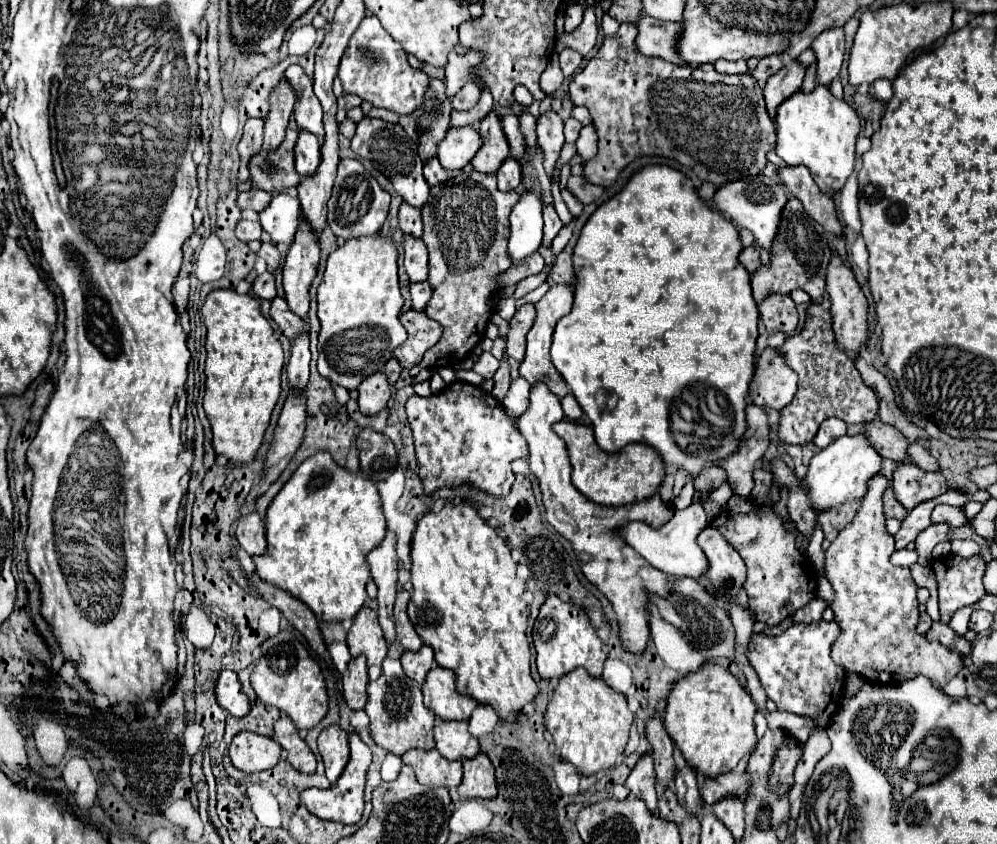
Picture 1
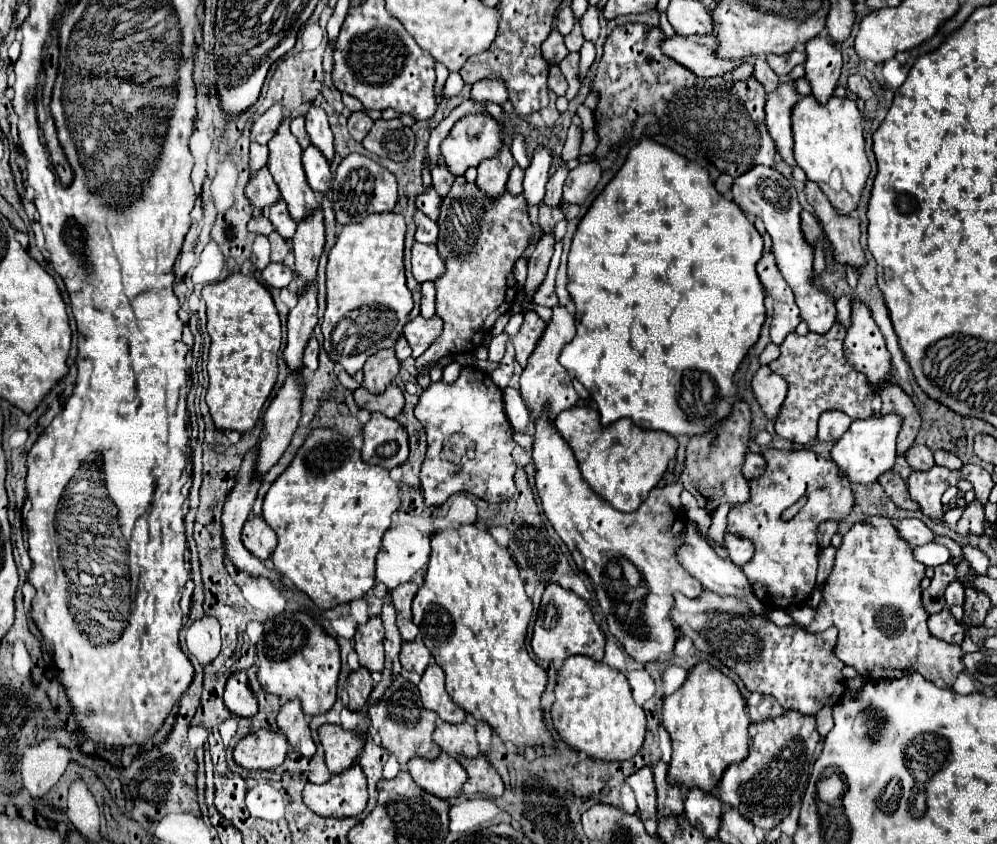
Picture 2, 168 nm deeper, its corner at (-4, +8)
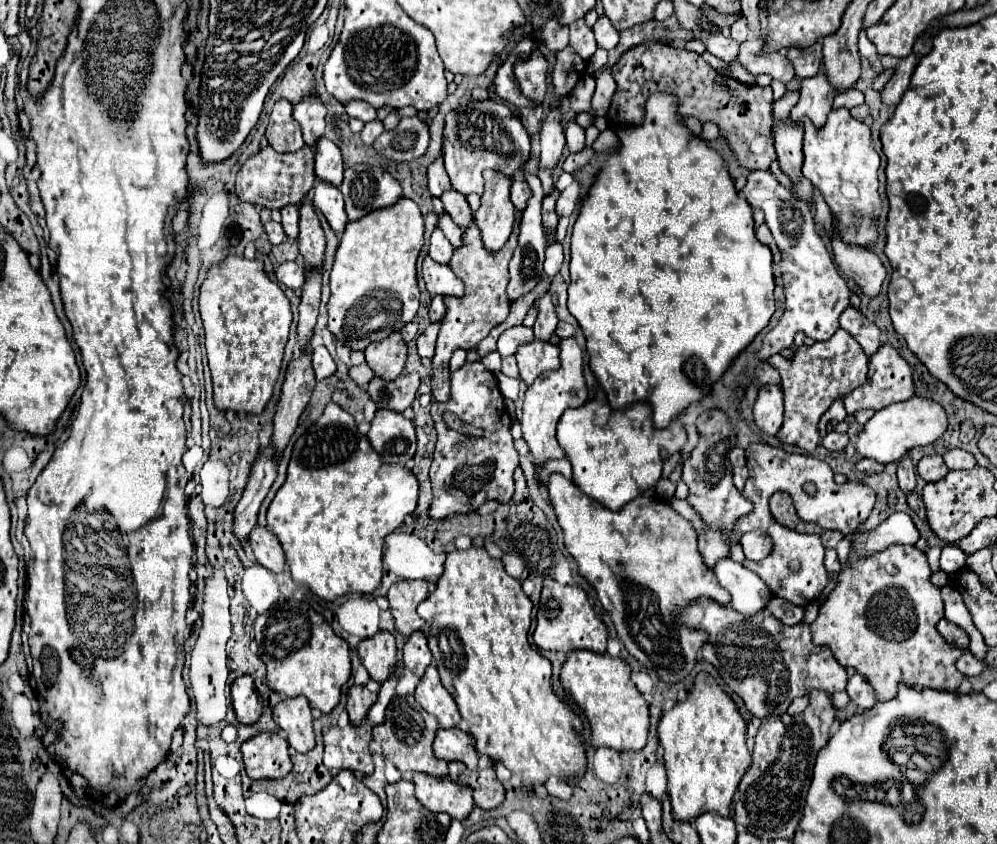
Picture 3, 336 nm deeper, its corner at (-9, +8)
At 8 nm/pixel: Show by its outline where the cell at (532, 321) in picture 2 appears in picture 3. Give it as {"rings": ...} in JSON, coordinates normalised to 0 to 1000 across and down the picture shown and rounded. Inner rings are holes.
{"rings":[[[533,403],[517,417],[523,450],[531,457],[543,441],[561,436],[561,412],[551,403]]]}

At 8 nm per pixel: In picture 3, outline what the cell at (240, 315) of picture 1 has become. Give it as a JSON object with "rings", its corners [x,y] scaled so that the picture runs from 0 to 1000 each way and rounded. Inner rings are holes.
{"rings":[[[230,303],[210,320],[208,332],[202,339],[200,367],[206,391],[208,427],[214,445],[214,472],[218,486],[262,491],[274,469],[274,457],[282,441],[284,412],[292,386],[290,355],[278,334],[272,334],[260,308],[248,308]]]}

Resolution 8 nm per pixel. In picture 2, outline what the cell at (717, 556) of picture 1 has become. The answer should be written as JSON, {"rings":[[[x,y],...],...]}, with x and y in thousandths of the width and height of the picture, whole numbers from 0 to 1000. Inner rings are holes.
{"rings":[[[728,633],[728,652],[738,671],[746,671],[756,659],[756,645],[740,633]]]}

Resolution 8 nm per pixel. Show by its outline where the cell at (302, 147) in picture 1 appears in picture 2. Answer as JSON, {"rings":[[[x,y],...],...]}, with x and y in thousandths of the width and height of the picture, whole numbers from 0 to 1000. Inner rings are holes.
{"rings":[[[309,173],[303,182],[303,192],[305,192],[305,204],[311,223],[323,232],[329,232],[333,223],[333,204],[323,180],[319,180],[319,175],[315,173]]]}

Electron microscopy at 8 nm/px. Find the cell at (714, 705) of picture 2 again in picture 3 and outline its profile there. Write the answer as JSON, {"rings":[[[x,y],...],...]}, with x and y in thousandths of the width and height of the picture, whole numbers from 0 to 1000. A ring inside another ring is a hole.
{"rings":[[[701,796],[689,829],[679,832],[663,848],[659,867],[667,886],[669,936],[677,972],[695,972],[707,962],[731,967],[733,945],[753,908],[753,891],[747,879],[749,855],[737,829],[723,818],[715,801]]]}

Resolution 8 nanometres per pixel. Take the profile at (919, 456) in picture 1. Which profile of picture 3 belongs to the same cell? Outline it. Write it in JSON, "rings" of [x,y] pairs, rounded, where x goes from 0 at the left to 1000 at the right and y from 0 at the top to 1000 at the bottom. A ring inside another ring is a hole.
{"rings":[[[954,533],[950,538],[946,538],[946,545],[950,550],[952,557],[968,557],[968,555],[978,555],[978,543],[968,536],[968,533]]]}

